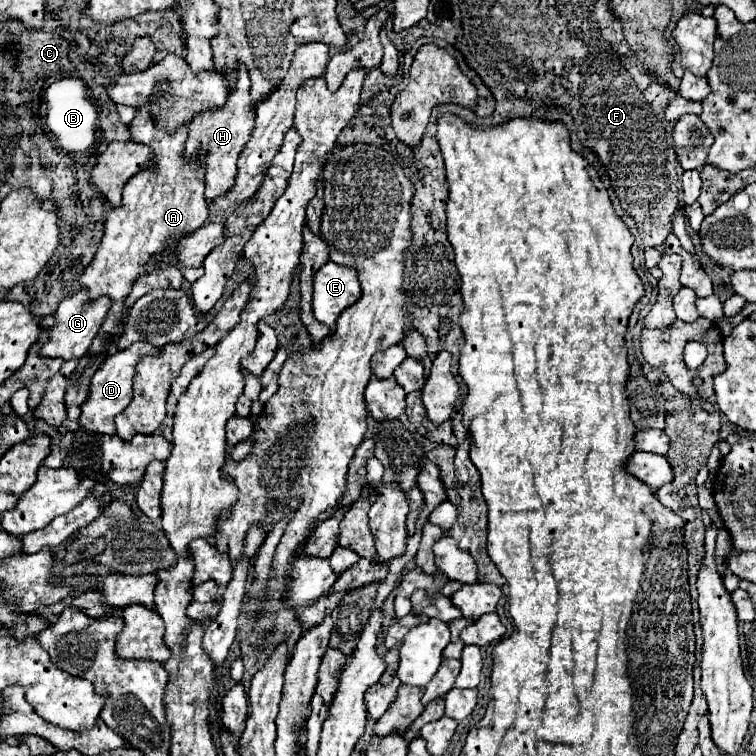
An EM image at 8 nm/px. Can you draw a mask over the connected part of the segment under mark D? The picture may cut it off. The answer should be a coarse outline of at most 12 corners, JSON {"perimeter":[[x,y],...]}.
{"perimeter":[[145,342],[109,356],[91,378],[81,428],[115,434],[131,403],[141,356],[161,354]]}

